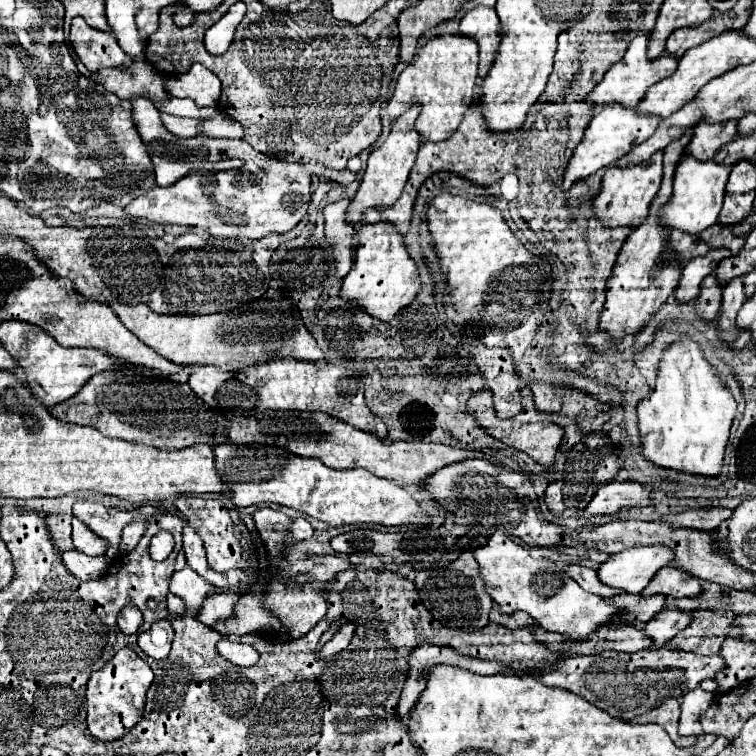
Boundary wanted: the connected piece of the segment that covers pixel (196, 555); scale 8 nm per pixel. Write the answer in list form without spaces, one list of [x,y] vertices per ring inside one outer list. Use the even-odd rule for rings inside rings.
[[[188,525],[184,527],[184,555],[188,565],[208,583],[214,583],[218,587],[226,587],[228,581],[224,581],[224,575],[218,571],[212,571],[206,563],[206,553],[202,547],[202,541],[198,539],[198,533],[192,531]]]

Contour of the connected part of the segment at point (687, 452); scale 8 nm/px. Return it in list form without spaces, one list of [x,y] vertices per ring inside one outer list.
[[[682,335],[664,351],[656,387],[648,399],[636,407],[640,453],[646,461],[662,469],[682,471],[690,475],[718,477],[724,465],[724,451],[736,415],[736,401],[722,387],[714,367],[702,359],[702,349],[696,341]]]

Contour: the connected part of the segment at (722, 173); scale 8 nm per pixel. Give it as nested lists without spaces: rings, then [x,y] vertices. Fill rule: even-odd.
[[[684,155],[676,167],[676,173],[674,173],[672,199],[658,213],[660,225],[666,229],[680,229],[690,235],[698,235],[704,229],[712,227],[718,219],[720,209],[722,209],[724,187],[726,187],[728,175],[730,175],[730,169],[726,165],[718,165],[714,161],[698,163],[694,157]]]

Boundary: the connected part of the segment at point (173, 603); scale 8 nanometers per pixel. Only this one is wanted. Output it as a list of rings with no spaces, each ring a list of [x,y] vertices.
[[[172,593],[166,595],[166,607],[168,607],[172,619],[176,619],[176,617],[184,617],[184,615],[186,615],[186,603],[184,603],[180,597],[172,595]]]

